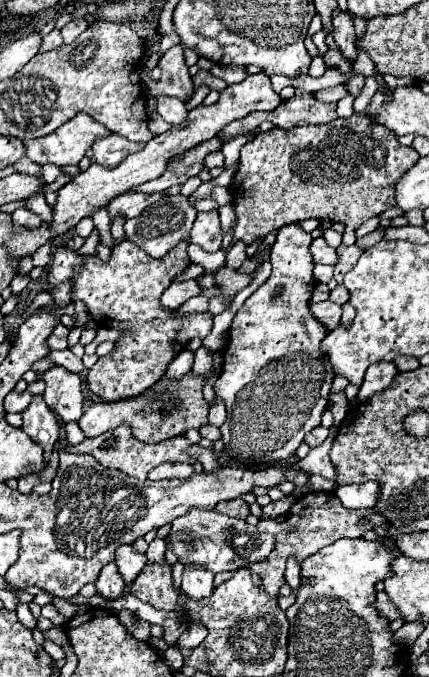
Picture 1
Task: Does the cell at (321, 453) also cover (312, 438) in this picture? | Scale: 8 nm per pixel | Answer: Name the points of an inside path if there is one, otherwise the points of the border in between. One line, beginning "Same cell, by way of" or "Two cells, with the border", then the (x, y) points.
Two cells, with the border (310, 448), (315, 448), (321, 445), (321, 443), (323, 443), (323, 441), (325, 441), (325, 439), (327, 439), (327, 437), (329, 436), (330, 429)

